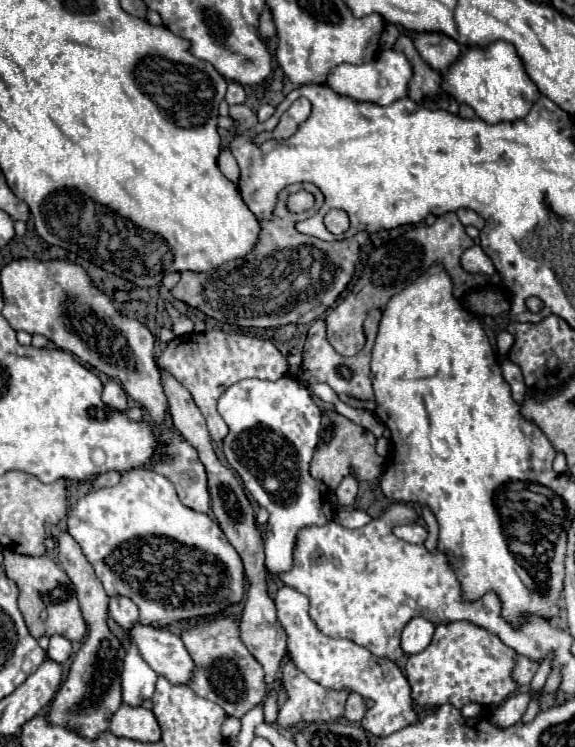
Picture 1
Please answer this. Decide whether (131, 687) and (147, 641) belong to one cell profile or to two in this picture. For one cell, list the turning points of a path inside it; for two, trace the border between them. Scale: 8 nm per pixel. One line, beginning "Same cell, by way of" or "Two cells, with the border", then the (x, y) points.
Two cells, with the border (128, 641), (136, 643), (142, 659), (150, 665), (157, 673), (157, 676)

